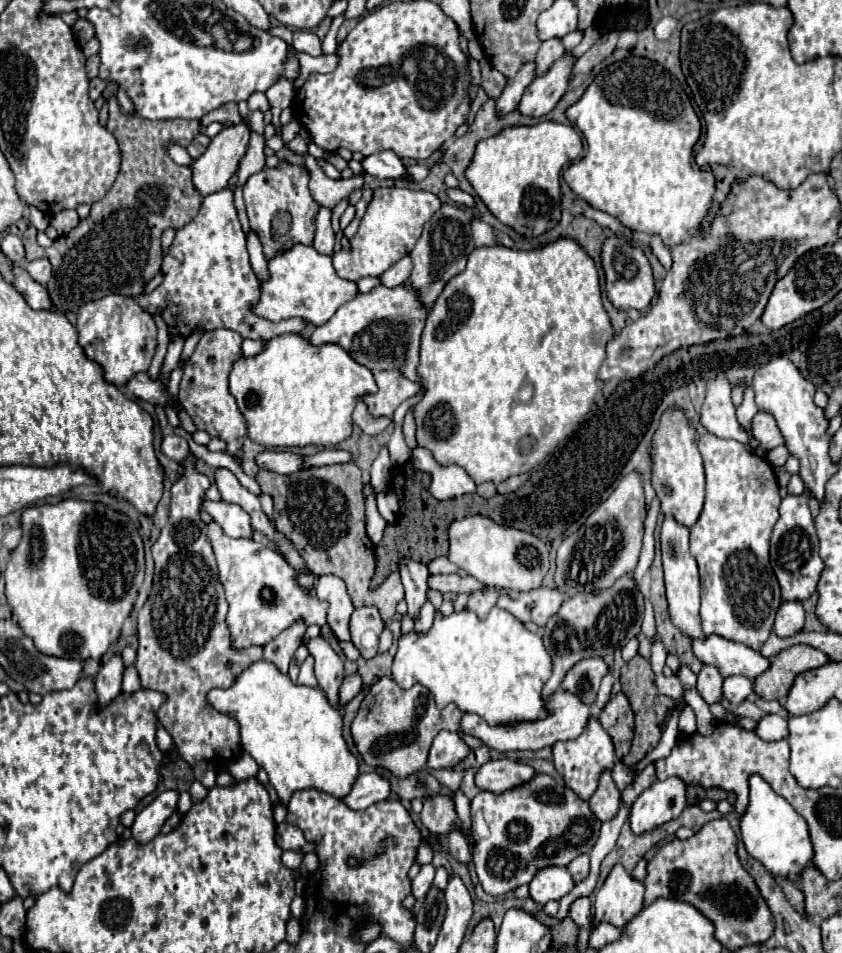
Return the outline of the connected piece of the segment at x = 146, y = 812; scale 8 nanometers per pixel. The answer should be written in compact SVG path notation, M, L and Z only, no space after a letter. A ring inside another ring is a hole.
M174 790L162 792L136 816L132 824L132 838L138 840L138 844L148 844L160 832L162 824L170 818L170 814L176 810L176 802L178 802L178 792Z

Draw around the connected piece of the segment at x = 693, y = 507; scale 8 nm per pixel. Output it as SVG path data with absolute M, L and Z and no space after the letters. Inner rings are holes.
M668 410L652 440L652 486L662 502L662 512L686 528L696 524L704 504L704 466L698 452L698 438L698 432L684 418L682 410Z

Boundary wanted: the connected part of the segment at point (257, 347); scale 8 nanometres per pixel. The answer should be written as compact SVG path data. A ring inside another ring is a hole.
M244 340L244 344L242 344L242 352L244 352L244 356L256 356L256 354L260 354L262 350L264 350L264 346L266 346L266 342L262 342L262 340L256 340L256 342L252 342L252 340Z

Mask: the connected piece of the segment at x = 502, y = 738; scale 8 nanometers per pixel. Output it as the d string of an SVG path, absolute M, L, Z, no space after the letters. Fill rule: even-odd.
M558 690L550 696L548 706L552 706L552 714L548 718L536 720L536 722L520 722L520 724L512 724L512 726L490 726L476 714L464 714L462 722L460 722L460 732L480 738L488 748L494 748L498 752L540 750L546 746L554 746L560 740L574 740L582 734L582 730L590 718L590 706L584 704L576 694Z

